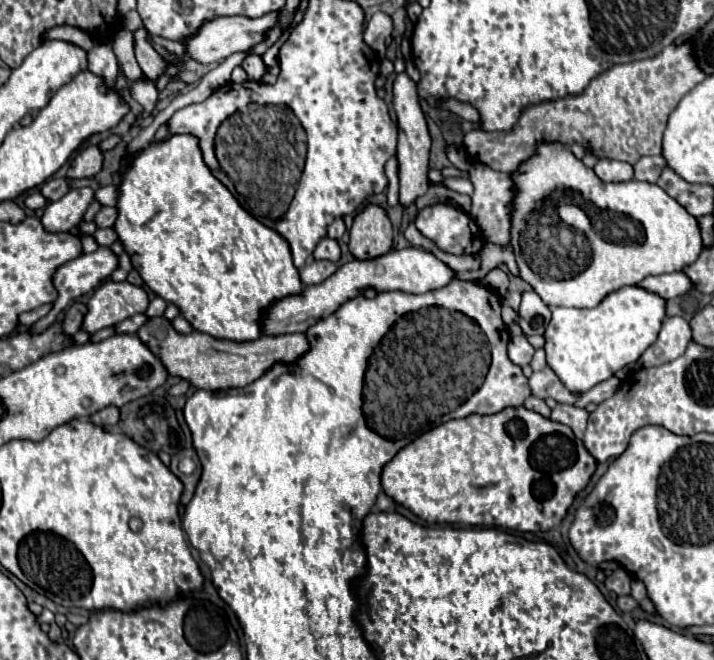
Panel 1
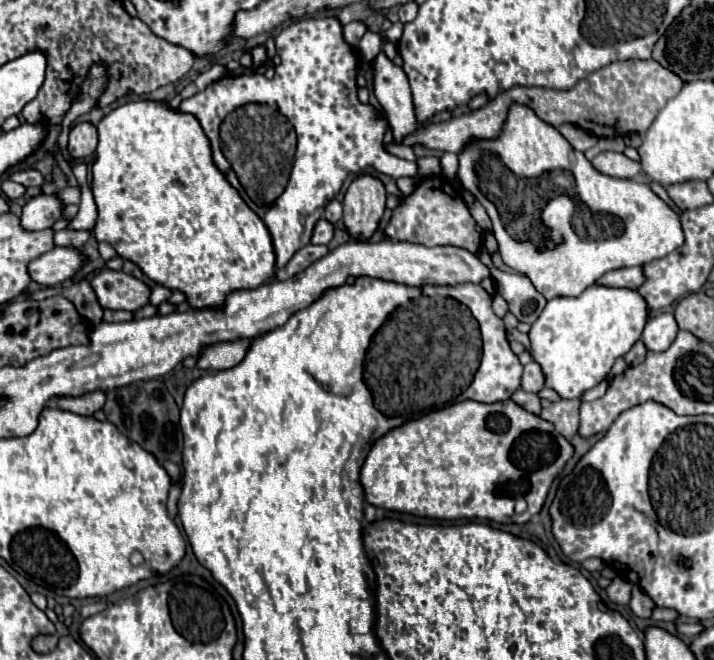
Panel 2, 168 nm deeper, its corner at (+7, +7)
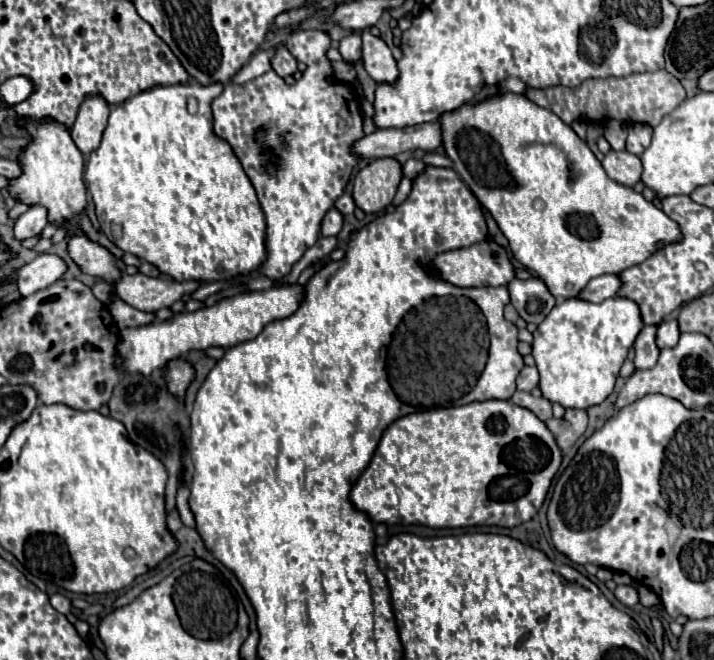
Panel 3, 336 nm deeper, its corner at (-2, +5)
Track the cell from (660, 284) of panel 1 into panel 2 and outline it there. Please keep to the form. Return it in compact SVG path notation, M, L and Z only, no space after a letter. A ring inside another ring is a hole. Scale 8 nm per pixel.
M640 266L612 270L612 272L604 274L604 278L598 280L598 284L606 284L606 286L614 286L614 288L632 288L632 290L638 290L644 282L646 282L646 274L644 274L644 268L640 268Z

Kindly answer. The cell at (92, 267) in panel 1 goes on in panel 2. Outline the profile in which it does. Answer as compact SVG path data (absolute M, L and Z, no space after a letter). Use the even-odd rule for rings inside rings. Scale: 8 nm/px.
M52 248L30 262L30 278L42 286L58 286L68 278L74 278L88 258L80 248Z

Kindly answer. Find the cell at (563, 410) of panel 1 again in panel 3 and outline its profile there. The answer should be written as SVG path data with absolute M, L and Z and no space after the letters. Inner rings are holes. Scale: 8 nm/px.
M567 410L565 412L565 418L563 420L547 420L545 422L547 428L551 430L551 434L555 436L557 440L557 446L565 452L569 450L577 440L579 436L585 432L587 428L587 412L585 410Z

